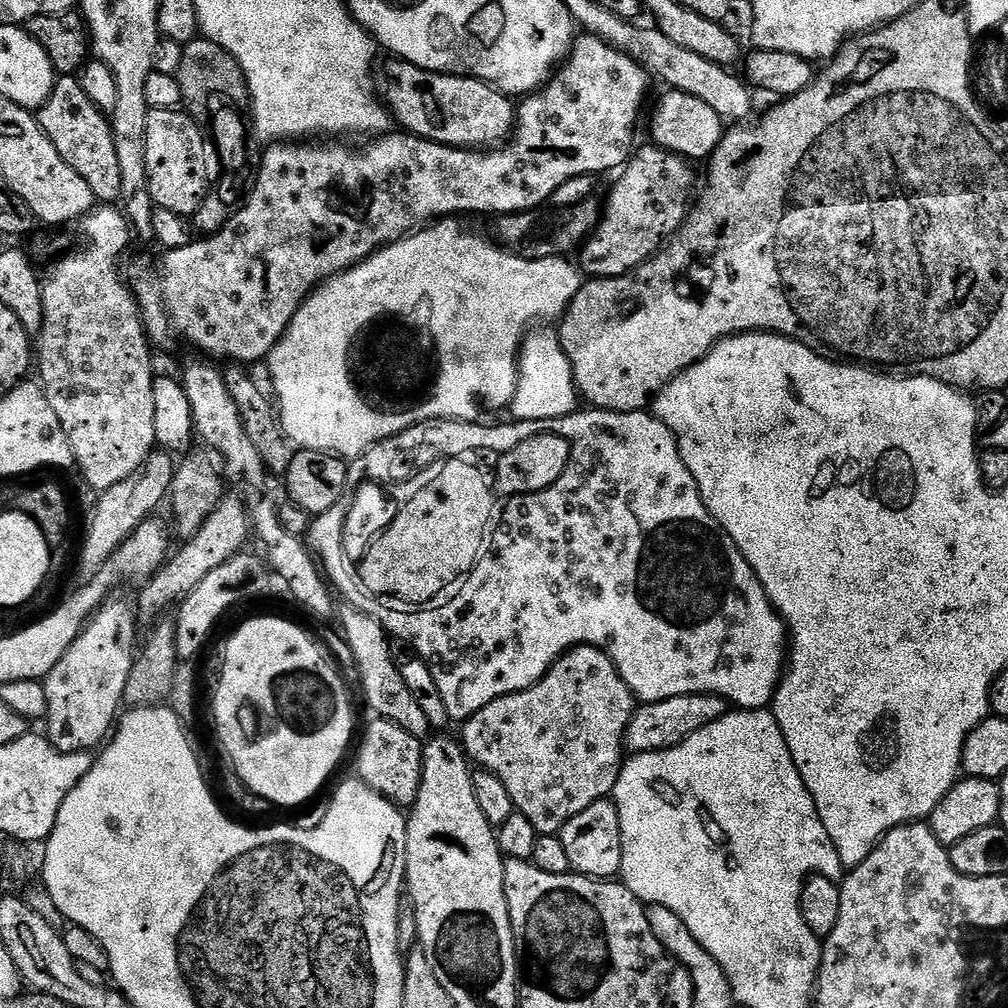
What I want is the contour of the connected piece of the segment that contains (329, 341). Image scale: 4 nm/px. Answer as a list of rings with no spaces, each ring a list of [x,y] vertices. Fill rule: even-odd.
[[[441,218],[421,227],[413,235],[396,240],[393,244],[385,244],[367,260],[360,261],[347,272],[341,272],[325,280],[301,304],[300,309],[294,314],[292,324],[284,332],[284,337],[276,343],[272,355],[266,360],[268,372],[272,375],[271,391],[278,405],[280,425],[286,429],[288,439],[297,449],[318,450],[328,452],[331,456],[355,458],[367,452],[379,440],[399,436],[402,432],[427,424],[429,420],[476,422],[483,417],[480,416],[483,412],[496,412],[499,408],[507,409],[511,405],[516,393],[520,346],[532,326],[528,324],[534,323],[535,320],[555,321],[563,317],[568,311],[568,305],[586,280],[581,269],[571,259],[533,260],[527,255],[515,256],[512,253],[515,251],[505,250],[499,243],[491,239],[488,241],[486,237],[471,232],[462,221],[460,218]]]

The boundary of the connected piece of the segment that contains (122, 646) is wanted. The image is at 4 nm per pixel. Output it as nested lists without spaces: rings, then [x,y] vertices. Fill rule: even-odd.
[[[109,598],[100,605],[92,614],[91,620],[84,625],[84,629],[78,634],[78,638],[70,646],[70,650],[66,650],[66,654],[62,654],[60,661],[54,666],[54,670],[50,670],[50,674],[45,676],[42,683],[46,690],[46,710],[48,711],[46,717],[46,735],[48,741],[58,749],[60,752],[92,752],[99,749],[101,745],[109,739],[110,733],[113,731],[114,725],[117,723],[118,717],[122,712],[122,705],[124,704],[124,691],[126,690],[126,678],[130,678],[130,670],[132,669],[132,661],[134,659],[134,649],[138,644],[138,636],[136,640],[136,622],[138,623],[137,609],[127,604],[124,600],[115,600]]]

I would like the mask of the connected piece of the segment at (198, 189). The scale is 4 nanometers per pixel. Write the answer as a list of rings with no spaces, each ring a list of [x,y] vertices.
[[[171,108],[170,110],[151,110],[148,113],[148,121],[146,122],[146,174],[148,175],[148,181],[150,182],[150,194],[152,195],[153,202],[156,203],[157,208],[165,208],[166,210],[174,210],[174,214],[179,216],[186,216],[189,218],[195,217],[196,211],[202,206],[205,196],[210,191],[210,185],[208,185],[208,150],[210,154],[210,148],[207,144],[204,145],[204,138],[206,142],[206,136],[200,133],[201,125],[197,121],[193,120],[188,115],[187,111],[177,110]]]

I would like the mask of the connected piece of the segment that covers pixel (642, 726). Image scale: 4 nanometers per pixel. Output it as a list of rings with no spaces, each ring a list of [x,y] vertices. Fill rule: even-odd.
[[[686,694],[678,698],[666,698],[653,704],[641,703],[632,713],[626,733],[626,748],[629,753],[657,752],[663,748],[673,748],[682,743],[690,734],[702,730],[702,726],[710,726],[718,722],[730,711],[727,700],[720,696],[703,696],[702,694]]]

